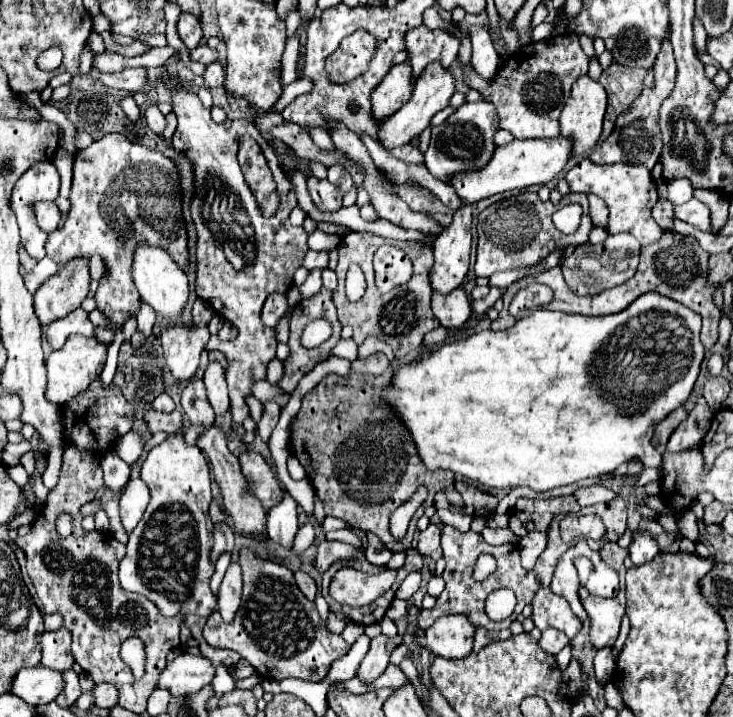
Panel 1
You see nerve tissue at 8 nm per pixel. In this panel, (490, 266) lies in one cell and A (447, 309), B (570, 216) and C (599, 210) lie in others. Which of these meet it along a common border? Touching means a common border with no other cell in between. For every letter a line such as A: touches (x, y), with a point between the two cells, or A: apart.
A: apart
B: touches (579, 222)
C: touches (588, 211)

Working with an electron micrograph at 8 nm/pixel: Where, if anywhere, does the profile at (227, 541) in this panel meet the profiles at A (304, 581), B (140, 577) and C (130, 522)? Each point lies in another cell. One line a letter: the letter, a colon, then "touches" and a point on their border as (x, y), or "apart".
A: apart
B: touches (211, 546)
C: apart

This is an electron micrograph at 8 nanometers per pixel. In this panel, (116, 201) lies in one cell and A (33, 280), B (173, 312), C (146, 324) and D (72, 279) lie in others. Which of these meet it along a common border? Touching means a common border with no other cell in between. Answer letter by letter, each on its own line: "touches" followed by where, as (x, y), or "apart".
A: touches (54, 261)
B: touches (154, 246)
C: touches (138, 307)
D: touches (73, 258)

